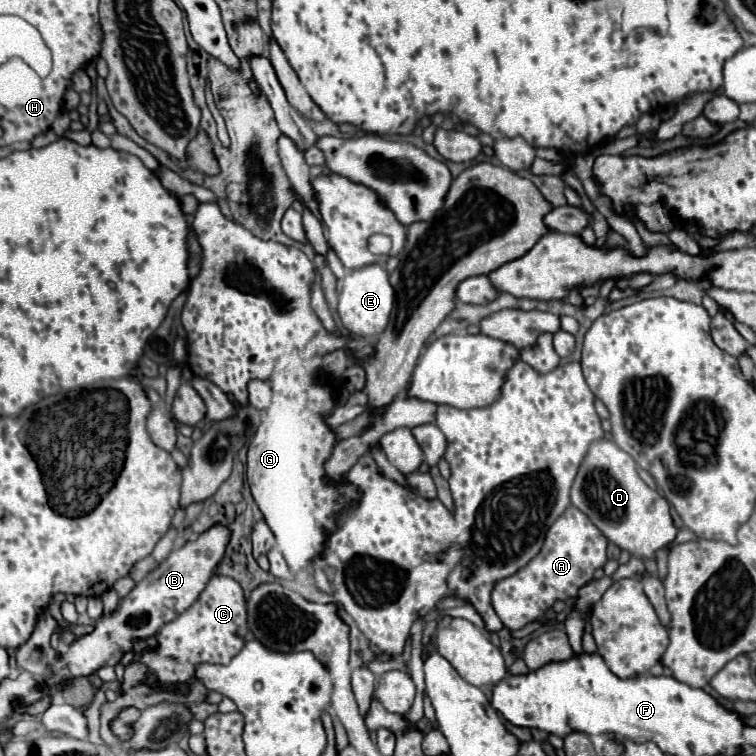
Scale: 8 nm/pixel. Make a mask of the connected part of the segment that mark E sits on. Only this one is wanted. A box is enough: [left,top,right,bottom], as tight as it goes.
[327,250,395,338]

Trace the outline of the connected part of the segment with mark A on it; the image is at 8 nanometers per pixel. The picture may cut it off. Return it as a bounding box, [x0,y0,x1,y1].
[491,506,609,630]

